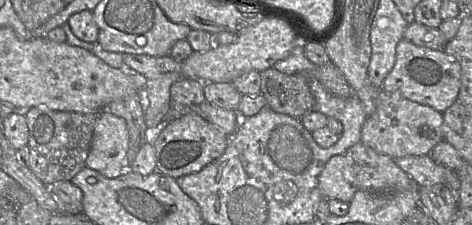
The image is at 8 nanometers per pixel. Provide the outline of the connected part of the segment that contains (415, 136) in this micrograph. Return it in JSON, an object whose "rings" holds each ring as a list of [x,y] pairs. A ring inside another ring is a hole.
{"rings":[[[381,91],[375,112],[368,116],[362,126],[361,142],[374,151],[392,159],[406,156],[429,155],[442,137],[443,113],[430,106],[411,101],[401,94]]]}

